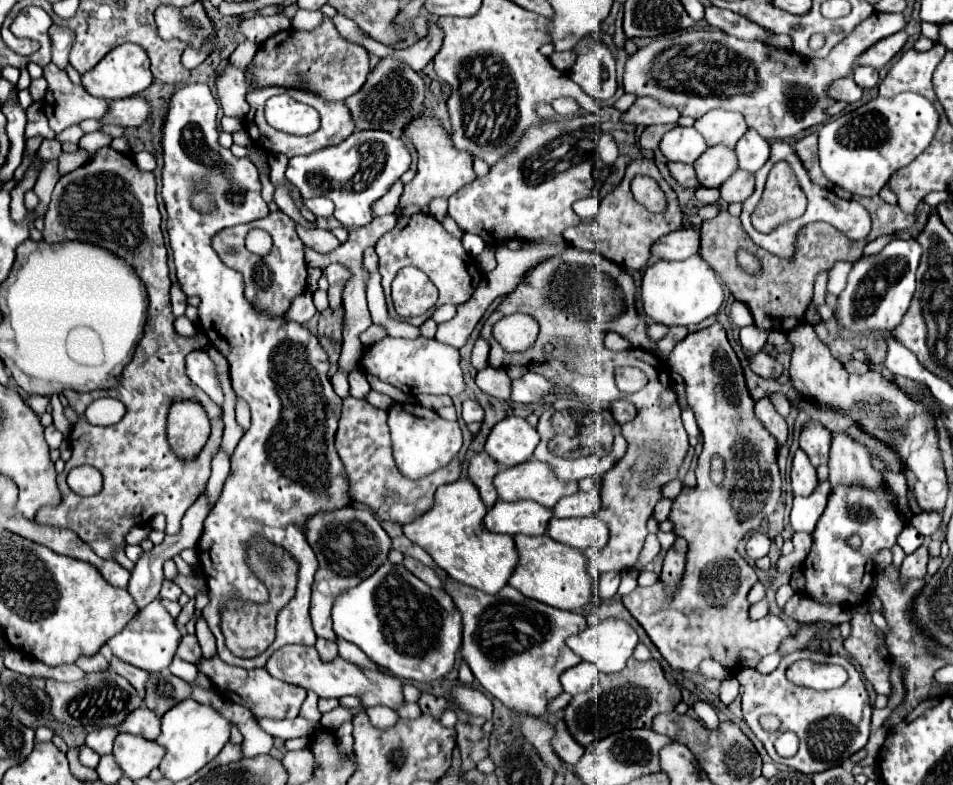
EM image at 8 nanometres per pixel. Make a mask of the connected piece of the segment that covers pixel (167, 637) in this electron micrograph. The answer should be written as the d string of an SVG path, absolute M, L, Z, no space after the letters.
M160 598L150 602L146 608L142 608L128 624L122 632L118 632L114 638L108 640L108 646L112 650L112 654L116 658L120 658L122 662L128 662L136 668L142 668L146 672L160 672L164 668L168 668L168 664L174 658L174 652L180 644L180 632L174 624L174 618L164 610L164 606L160 604Z

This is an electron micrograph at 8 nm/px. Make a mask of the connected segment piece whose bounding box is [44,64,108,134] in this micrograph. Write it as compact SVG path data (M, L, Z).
M48 64L44 68L44 78L48 82L44 113L56 134L68 126L78 124L80 120L99 120L106 114L108 102L88 94L82 86L73 84L68 74L56 68L56 64Z

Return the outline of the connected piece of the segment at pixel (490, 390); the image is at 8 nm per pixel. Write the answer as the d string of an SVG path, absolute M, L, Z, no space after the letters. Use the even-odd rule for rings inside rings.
M486 366L484 370L478 372L476 376L476 384L480 390L484 390L486 394L500 398L500 400L510 400L510 378L503 368L490 368Z

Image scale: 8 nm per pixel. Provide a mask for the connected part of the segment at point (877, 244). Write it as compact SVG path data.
M880 236L880 238L872 240L872 242L868 242L868 244L866 244L866 248L864 248L864 256L878 254L878 252L888 244L888 242L890 242L890 236Z

